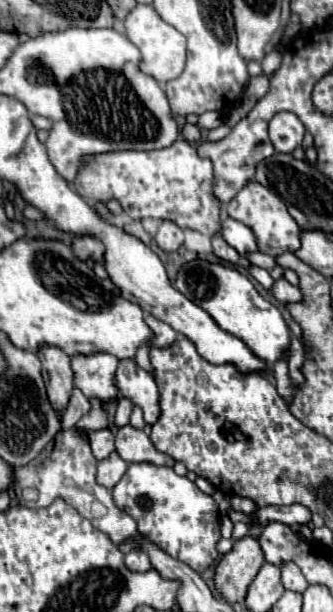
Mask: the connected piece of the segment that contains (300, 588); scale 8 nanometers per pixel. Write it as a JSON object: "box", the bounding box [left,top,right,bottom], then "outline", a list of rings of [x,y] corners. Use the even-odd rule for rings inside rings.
{"box":[282,562,308,592],"outline":[[[286,562],[282,564],[282,584],[286,590],[294,590],[294,592],[304,592],[308,588],[308,582],[304,578],[304,574],[300,572],[300,568],[292,562]]]}

